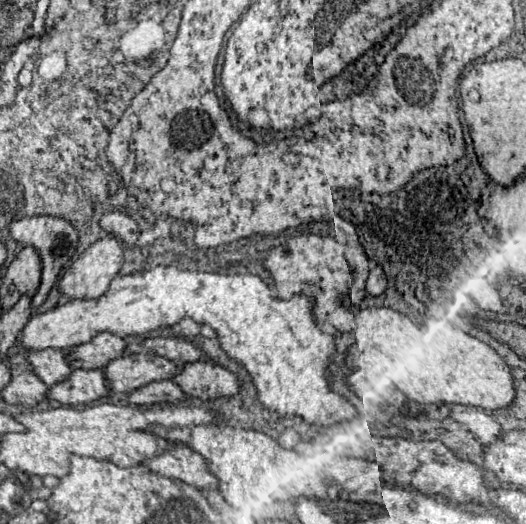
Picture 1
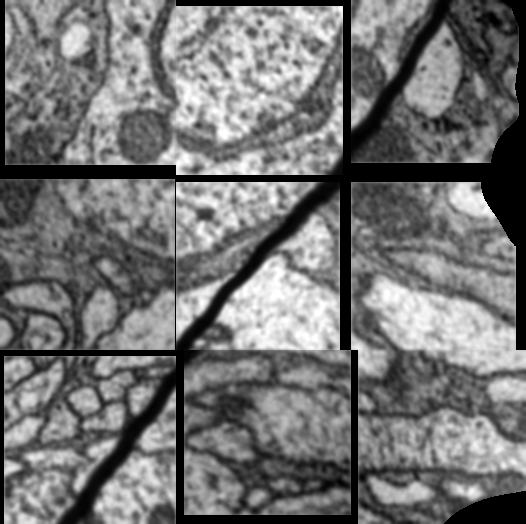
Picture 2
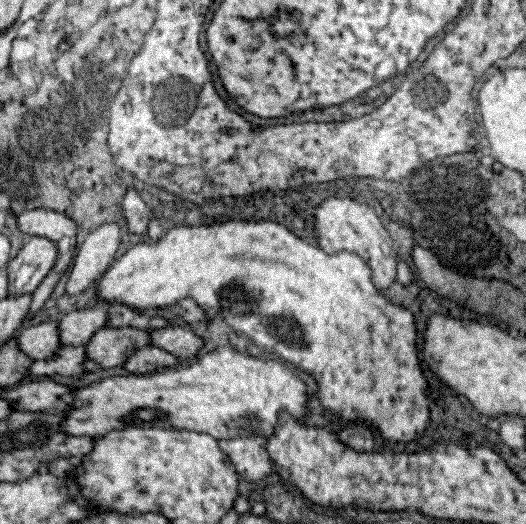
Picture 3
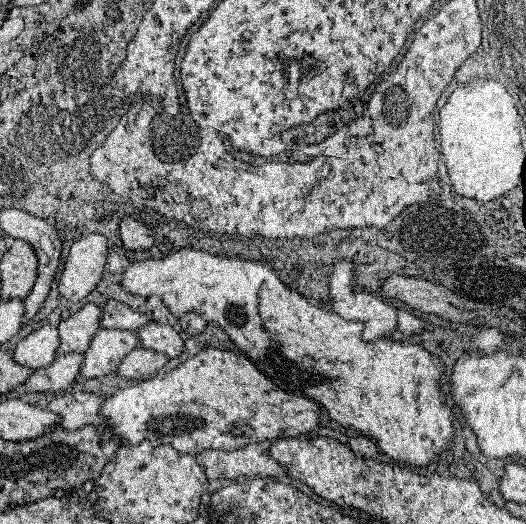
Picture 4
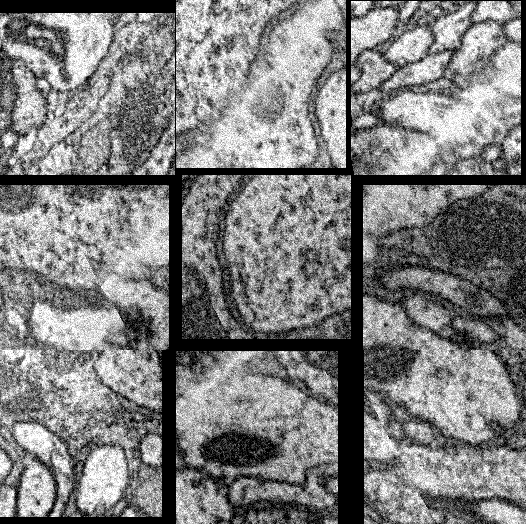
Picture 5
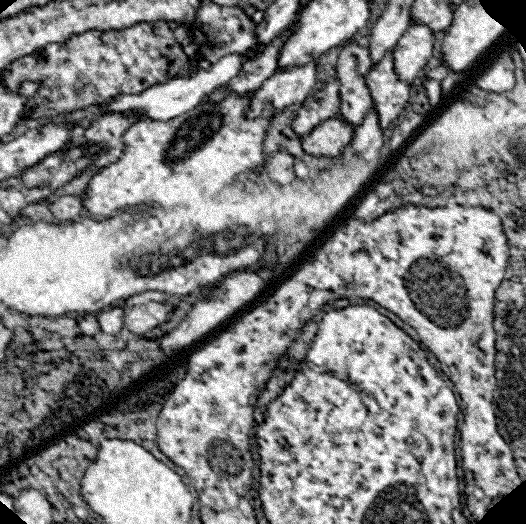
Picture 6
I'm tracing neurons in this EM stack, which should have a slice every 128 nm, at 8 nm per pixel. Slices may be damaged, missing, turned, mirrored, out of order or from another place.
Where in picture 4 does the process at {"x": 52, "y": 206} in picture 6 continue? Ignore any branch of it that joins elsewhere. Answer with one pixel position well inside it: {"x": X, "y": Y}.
{"x": 362, "y": 446}

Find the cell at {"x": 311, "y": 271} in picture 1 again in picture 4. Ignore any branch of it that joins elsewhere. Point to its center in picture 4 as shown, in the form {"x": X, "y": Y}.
{"x": 380, "y": 318}

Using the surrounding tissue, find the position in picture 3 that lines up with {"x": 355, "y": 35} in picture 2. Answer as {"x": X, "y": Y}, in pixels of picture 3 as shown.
{"x": 433, "y": 56}

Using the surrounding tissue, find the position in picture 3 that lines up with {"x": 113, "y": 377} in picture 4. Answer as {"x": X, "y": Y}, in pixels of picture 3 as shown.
{"x": 105, "y": 370}

